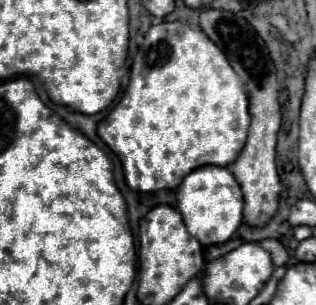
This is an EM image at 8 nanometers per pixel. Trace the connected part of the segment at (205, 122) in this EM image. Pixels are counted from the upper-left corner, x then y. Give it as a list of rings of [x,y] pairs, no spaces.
[[[171,21],[159,23],[147,31],[135,55],[129,85],[115,109],[99,123],[97,135],[121,159],[125,181],[133,191],[159,191],[177,189],[185,175],[203,165],[231,165],[243,149],[247,129],[249,99],[223,51],[219,51],[203,31]]]

